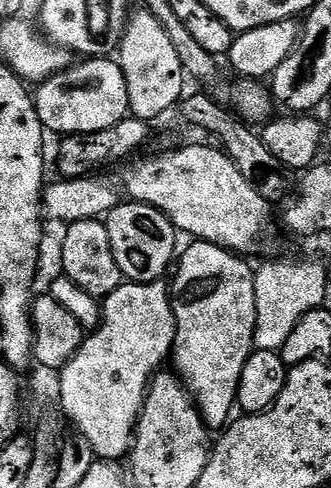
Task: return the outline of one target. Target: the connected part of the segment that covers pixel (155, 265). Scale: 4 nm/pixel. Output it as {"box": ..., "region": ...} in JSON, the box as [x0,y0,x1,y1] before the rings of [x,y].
{"box":[106,202,178,284],"region":[[[121,202],[113,212],[108,213],[106,223],[110,234],[110,246],[114,250],[114,258],[125,281],[152,284],[165,275],[163,272],[167,268],[169,271],[178,252],[178,233],[176,227],[157,208],[152,208],[148,204]]]}

